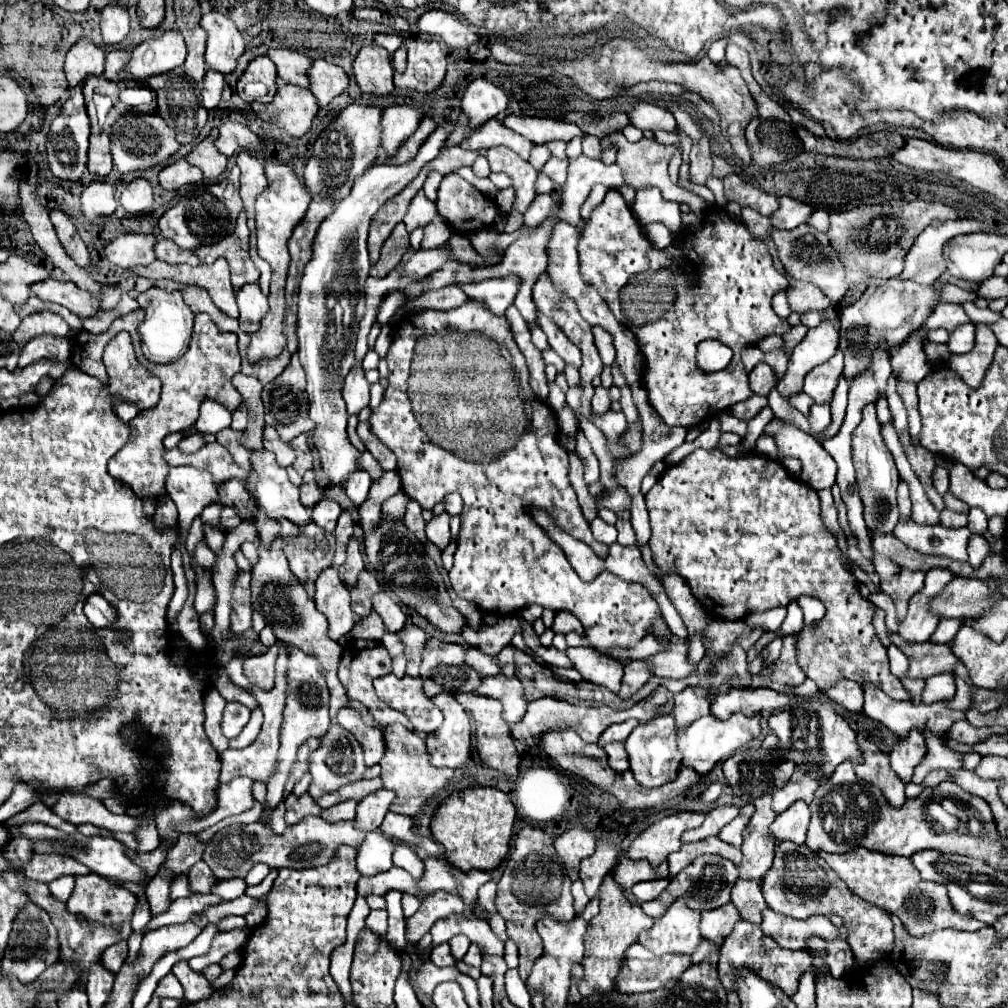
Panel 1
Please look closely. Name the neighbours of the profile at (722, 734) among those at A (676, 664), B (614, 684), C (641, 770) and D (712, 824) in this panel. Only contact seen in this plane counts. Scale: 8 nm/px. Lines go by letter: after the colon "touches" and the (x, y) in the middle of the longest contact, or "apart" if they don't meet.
A: apart
B: apart
C: touches (678, 748)
D: apart

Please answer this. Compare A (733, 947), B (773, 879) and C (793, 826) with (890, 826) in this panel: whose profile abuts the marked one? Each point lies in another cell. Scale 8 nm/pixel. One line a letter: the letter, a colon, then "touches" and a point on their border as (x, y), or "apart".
A: apart
B: touches (809, 847)
C: touches (809, 822)

